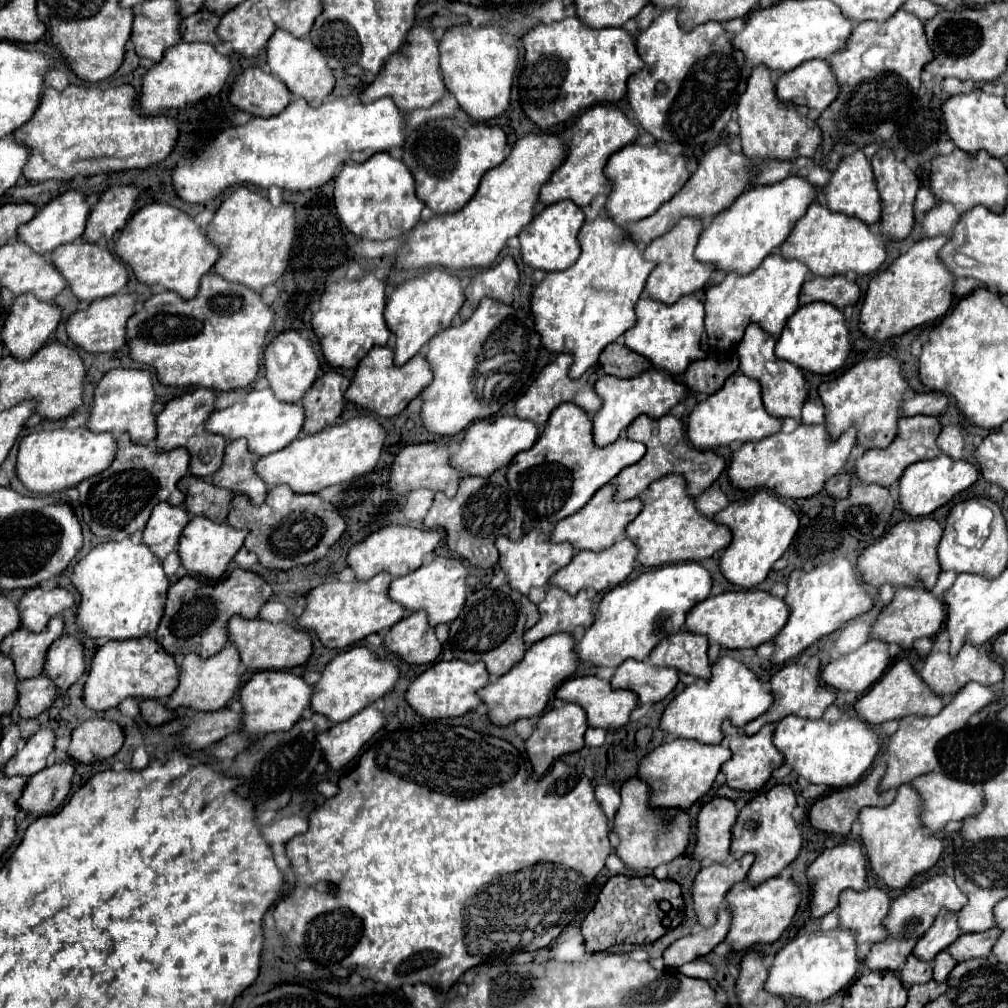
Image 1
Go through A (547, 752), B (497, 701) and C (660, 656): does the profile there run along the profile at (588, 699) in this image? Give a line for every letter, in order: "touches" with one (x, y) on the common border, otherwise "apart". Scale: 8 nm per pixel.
A: touches (579, 706)
B: touches (561, 684)
C: apart

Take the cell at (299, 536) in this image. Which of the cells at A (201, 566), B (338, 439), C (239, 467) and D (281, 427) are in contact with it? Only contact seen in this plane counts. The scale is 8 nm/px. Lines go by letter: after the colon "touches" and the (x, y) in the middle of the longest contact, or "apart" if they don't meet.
A: touches (239, 528)
B: touches (292, 490)
C: touches (250, 500)
D: apart

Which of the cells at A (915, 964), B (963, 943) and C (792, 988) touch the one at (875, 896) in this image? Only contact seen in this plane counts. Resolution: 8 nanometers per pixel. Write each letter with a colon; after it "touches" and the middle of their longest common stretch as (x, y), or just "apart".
A: apart
B: apart
C: touches (850, 931)

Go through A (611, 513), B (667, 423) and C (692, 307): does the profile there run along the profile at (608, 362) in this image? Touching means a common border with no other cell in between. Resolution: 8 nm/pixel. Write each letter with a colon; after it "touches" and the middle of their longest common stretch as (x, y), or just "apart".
A: apart
B: apart
C: touches (637, 352)

